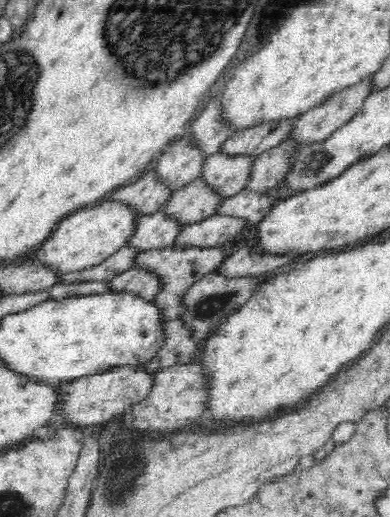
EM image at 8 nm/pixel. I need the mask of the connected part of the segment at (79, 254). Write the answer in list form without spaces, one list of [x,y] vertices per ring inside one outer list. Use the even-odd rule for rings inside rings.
[[[109,196],[98,204],[80,209],[66,217],[36,252],[36,258],[60,268],[65,273],[89,268],[105,261],[119,252],[119,249],[129,246],[141,216],[141,209],[135,209]]]

